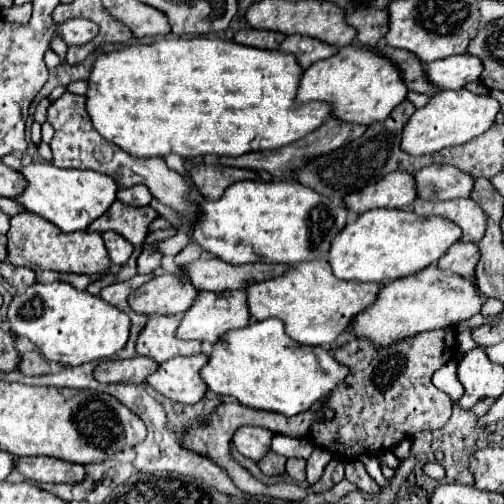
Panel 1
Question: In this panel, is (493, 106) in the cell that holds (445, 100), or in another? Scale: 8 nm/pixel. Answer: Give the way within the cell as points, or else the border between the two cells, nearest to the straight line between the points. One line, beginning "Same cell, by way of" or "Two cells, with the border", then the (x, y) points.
Same cell, by way of (469, 105)

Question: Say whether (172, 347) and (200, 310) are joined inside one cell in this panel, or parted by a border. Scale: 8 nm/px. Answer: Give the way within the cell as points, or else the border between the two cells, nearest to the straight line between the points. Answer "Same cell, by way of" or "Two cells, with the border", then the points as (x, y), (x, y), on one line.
Two cells, with the border (182, 314), (181, 322), (178, 324), (177, 330), (174, 332), (174, 338), (182, 340), (194, 340), (196, 342), (202, 343)

